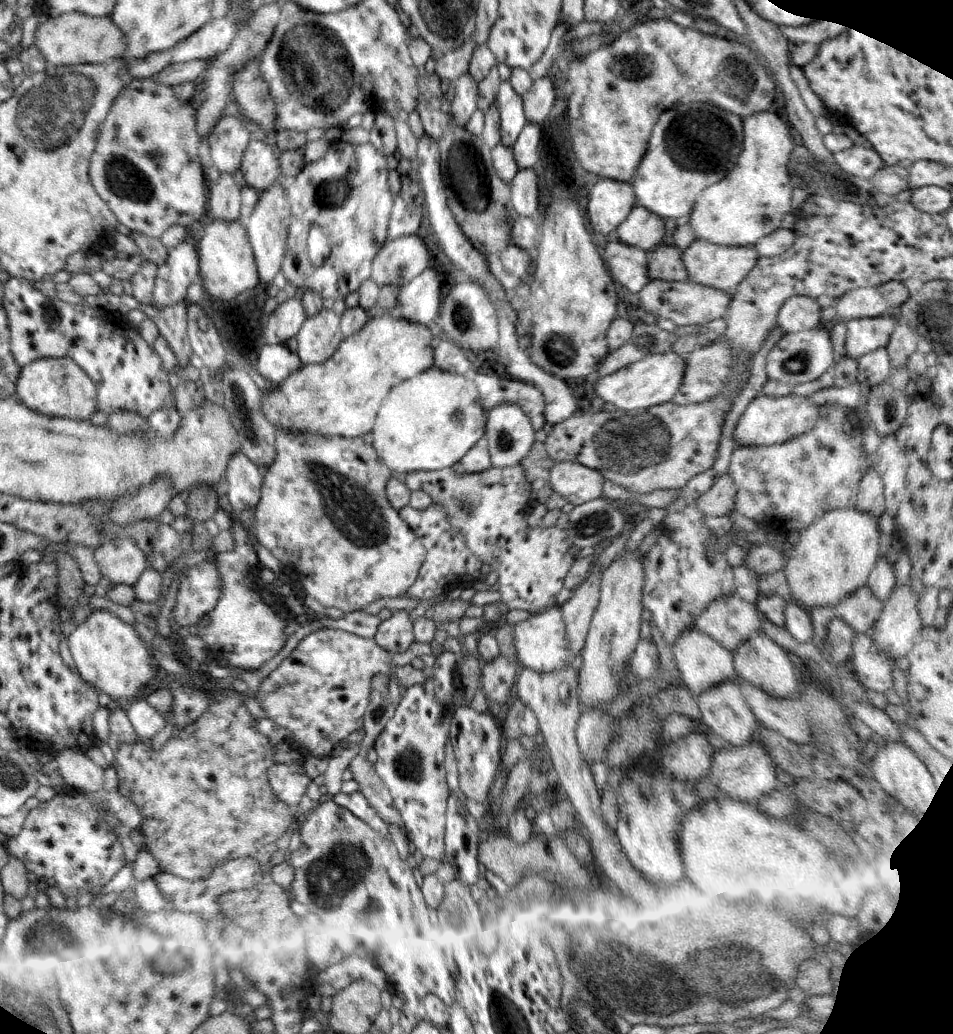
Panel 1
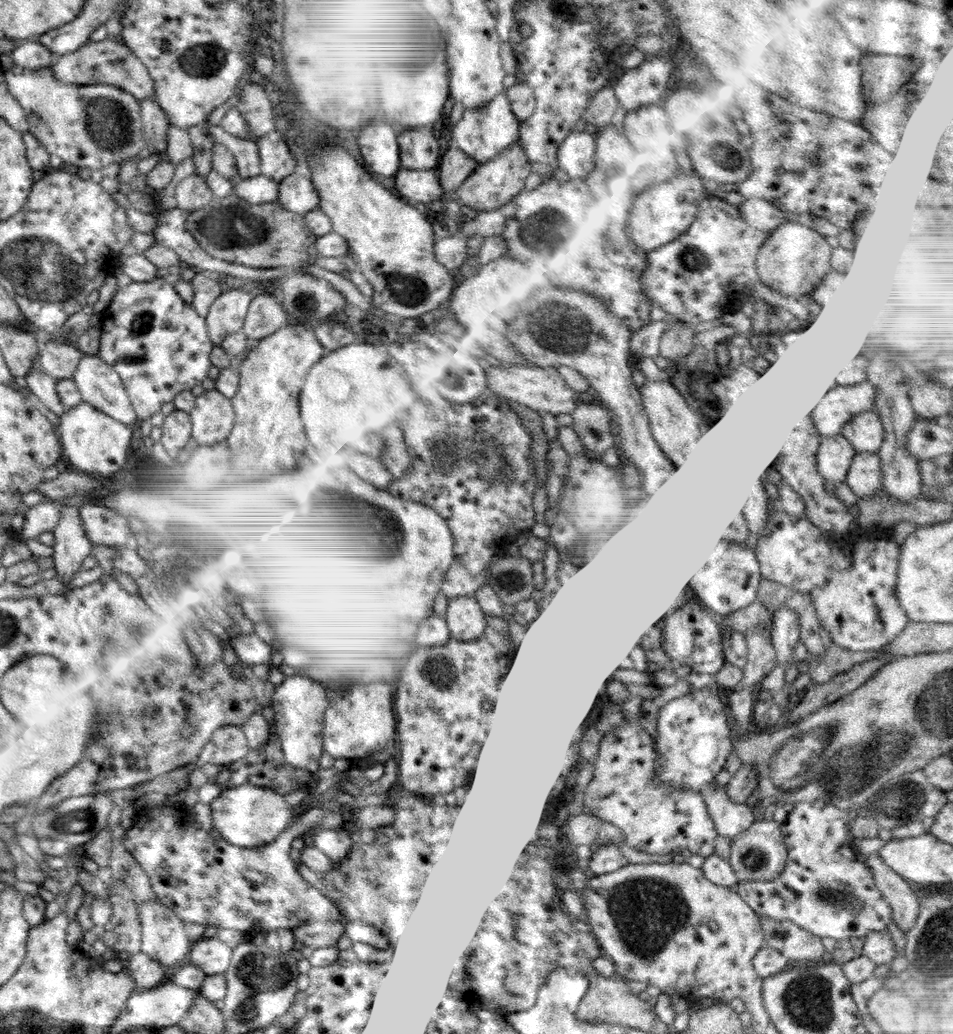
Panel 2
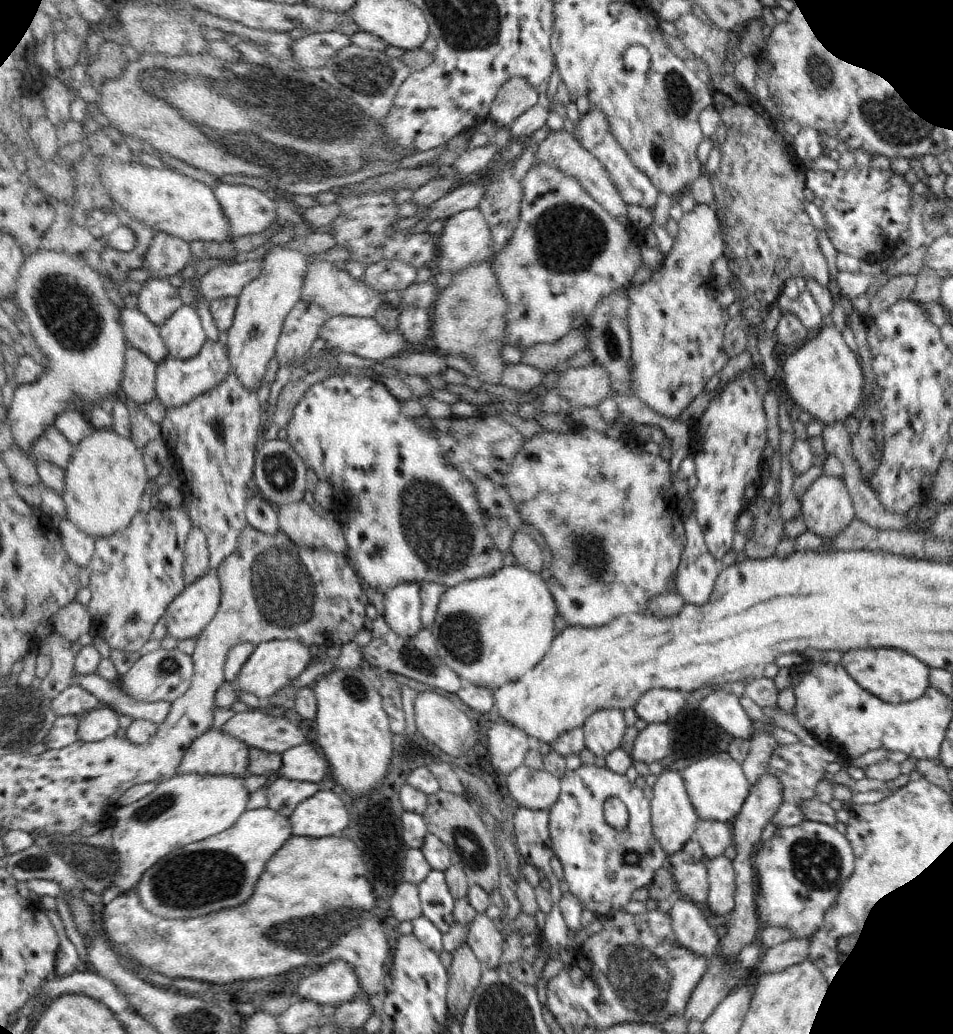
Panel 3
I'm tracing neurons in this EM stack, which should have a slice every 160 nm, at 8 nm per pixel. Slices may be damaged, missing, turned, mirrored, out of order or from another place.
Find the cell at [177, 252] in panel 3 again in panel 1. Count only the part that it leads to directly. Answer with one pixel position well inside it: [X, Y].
[741, 775]

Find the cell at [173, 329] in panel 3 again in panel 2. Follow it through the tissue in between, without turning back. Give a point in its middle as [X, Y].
[835, 456]

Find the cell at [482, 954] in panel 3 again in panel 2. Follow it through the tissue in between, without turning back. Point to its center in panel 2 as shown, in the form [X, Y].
[192, 195]

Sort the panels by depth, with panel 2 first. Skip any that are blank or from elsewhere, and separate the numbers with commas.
2, 1, 3

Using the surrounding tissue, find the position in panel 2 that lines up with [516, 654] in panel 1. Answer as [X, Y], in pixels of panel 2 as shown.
[692, 617]

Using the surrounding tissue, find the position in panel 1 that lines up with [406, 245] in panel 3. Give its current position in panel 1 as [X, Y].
[509, 763]

